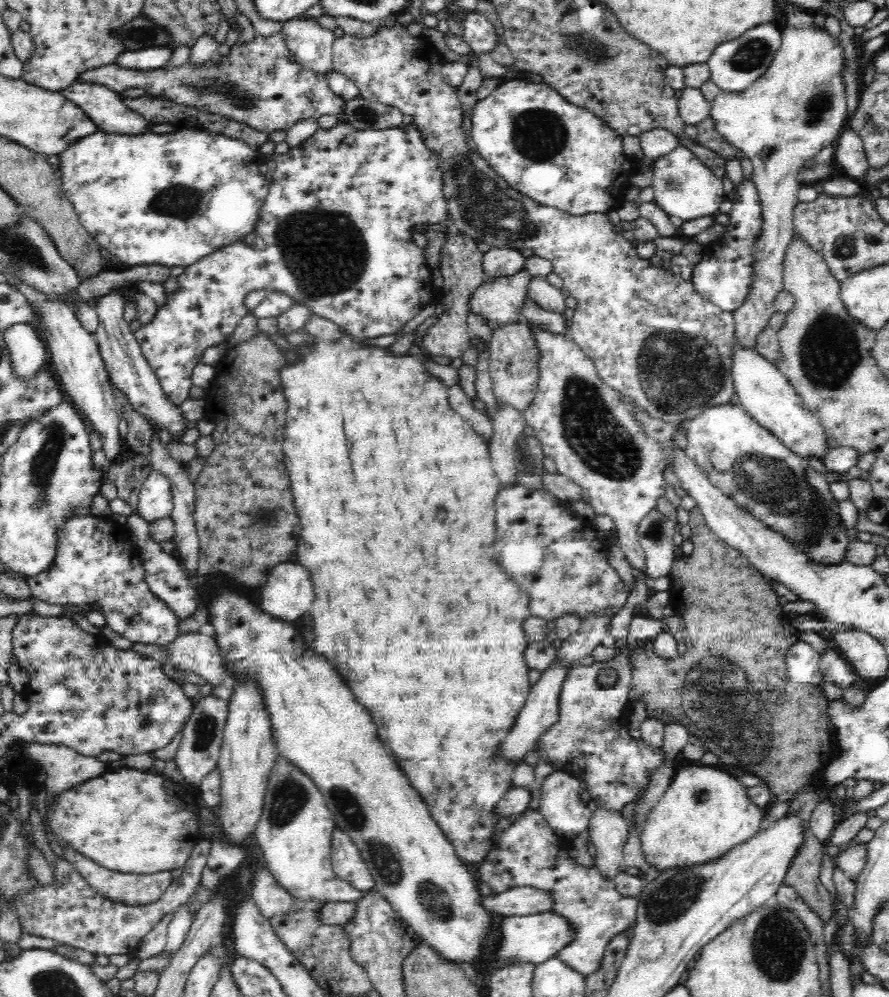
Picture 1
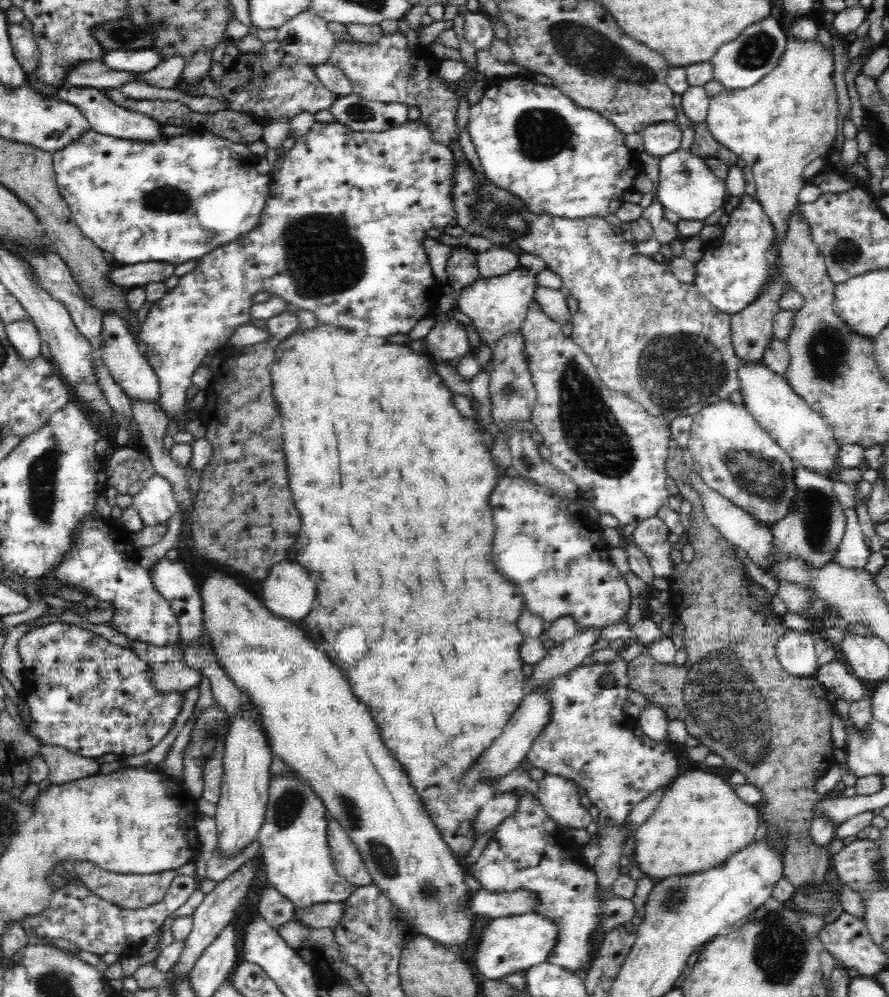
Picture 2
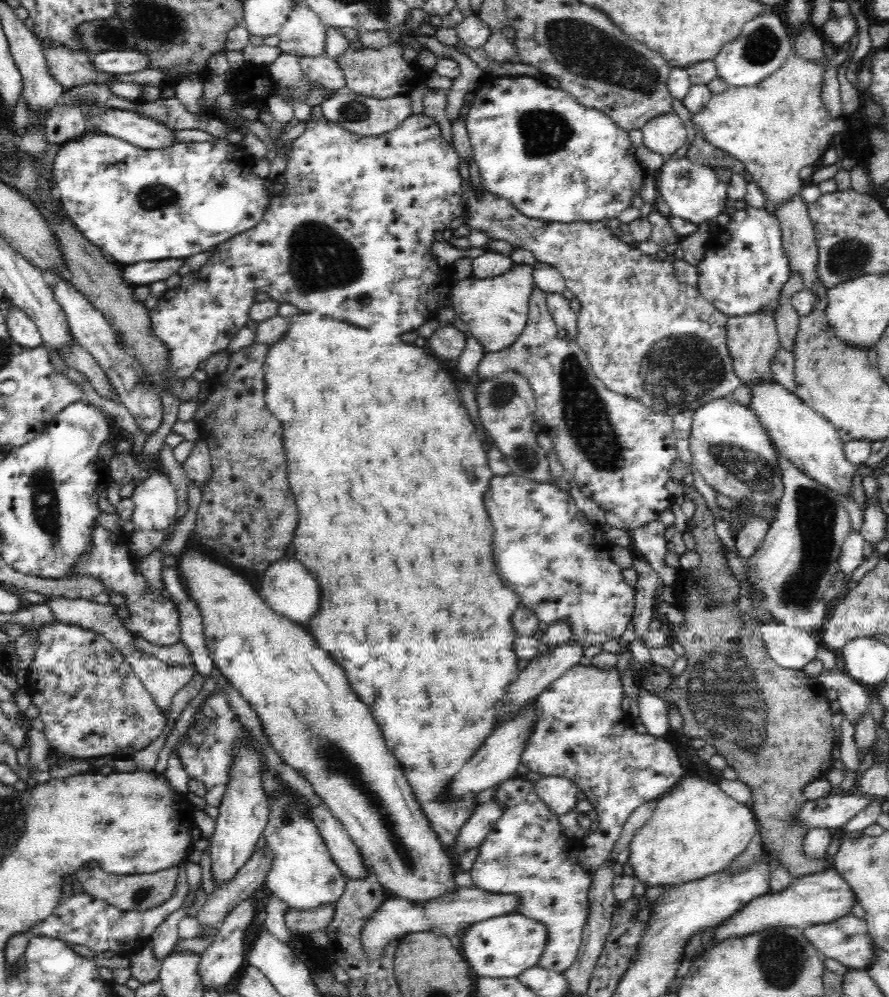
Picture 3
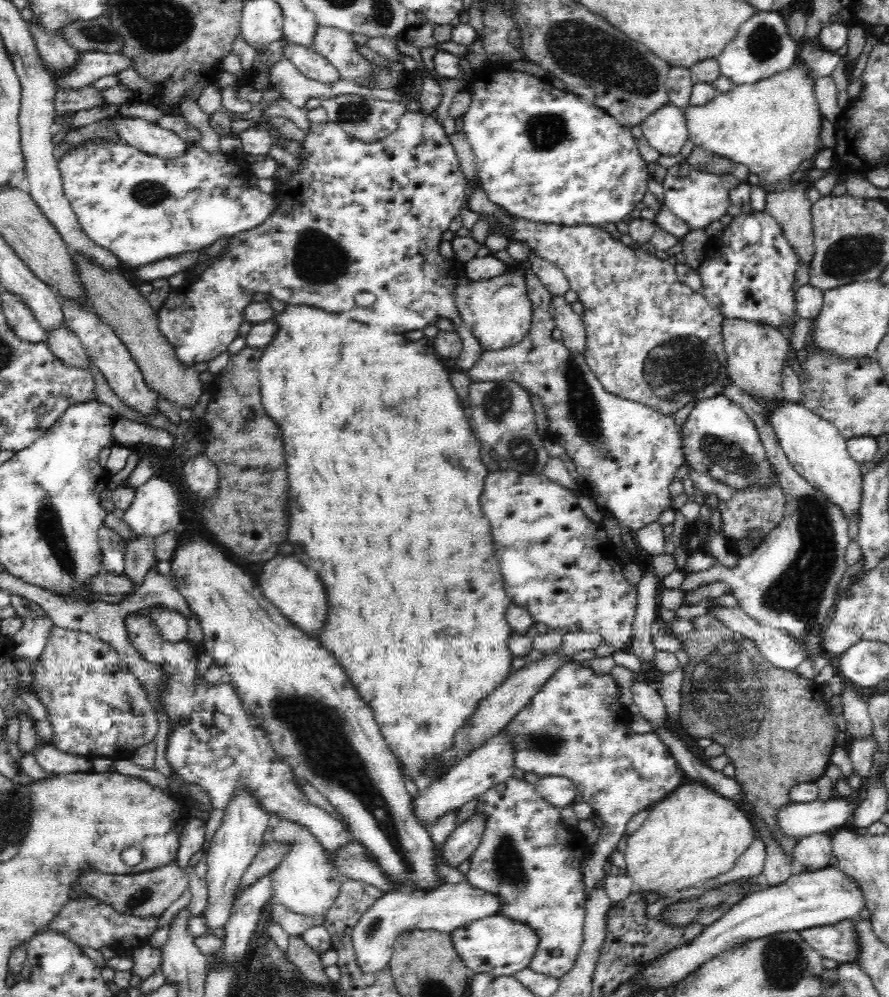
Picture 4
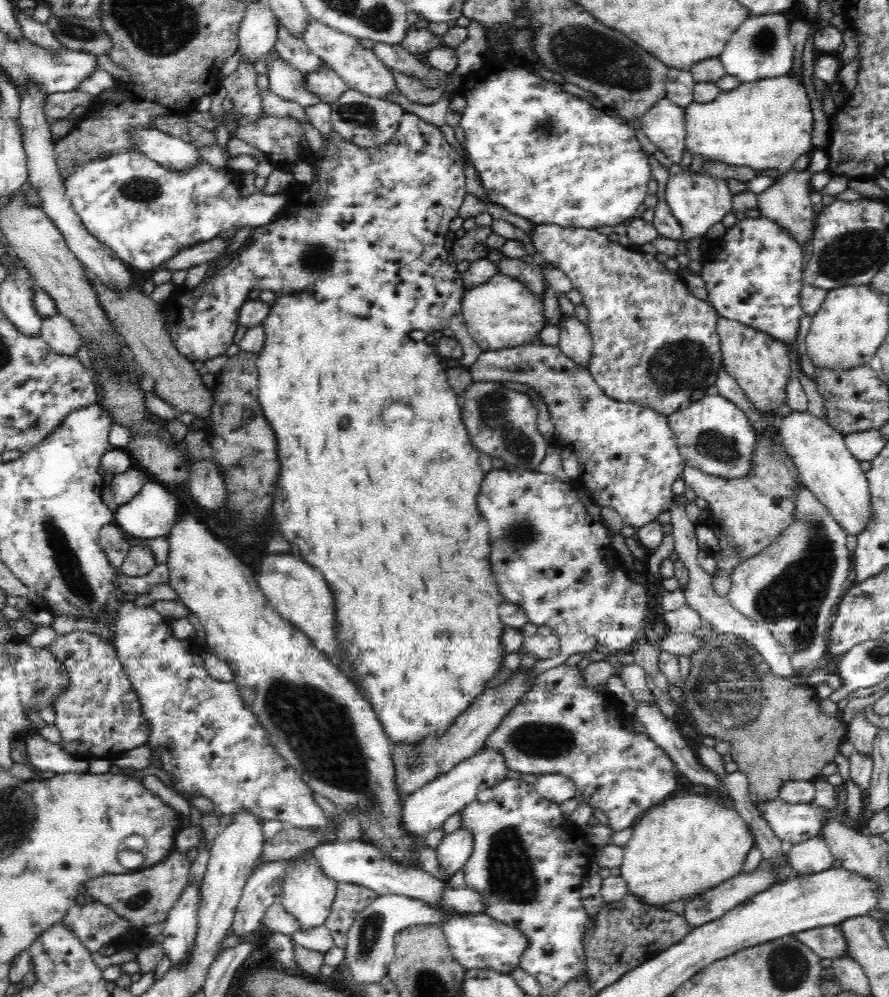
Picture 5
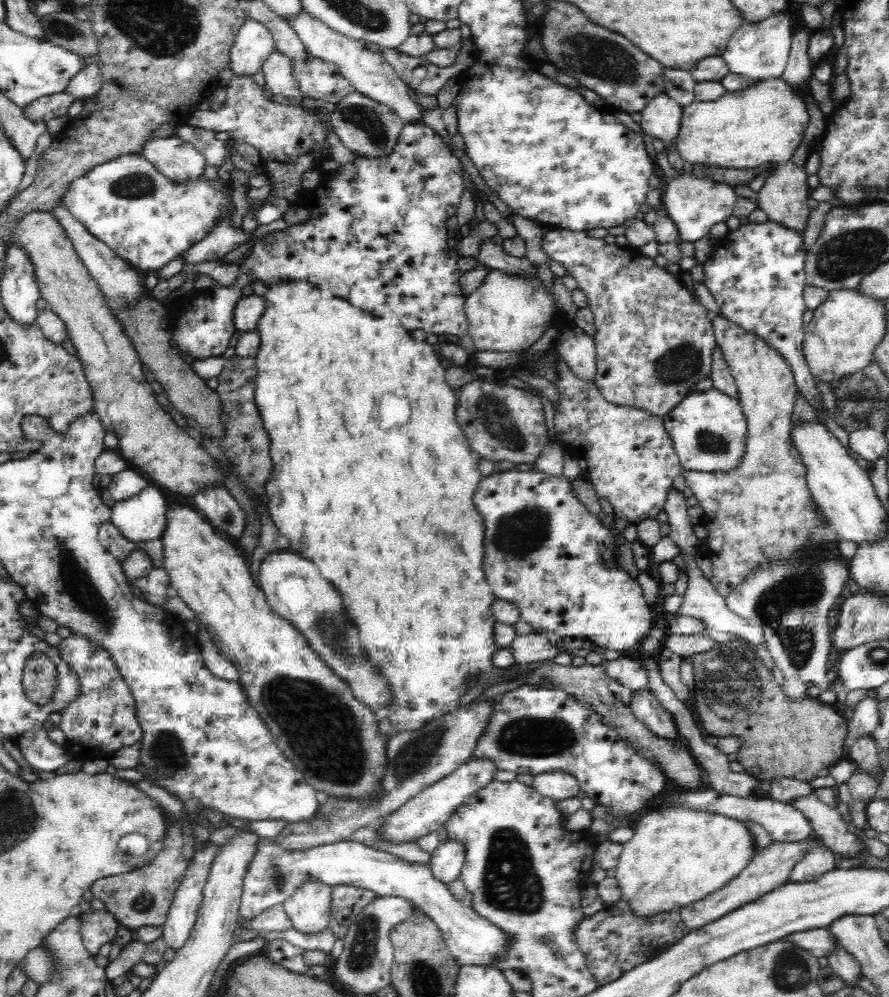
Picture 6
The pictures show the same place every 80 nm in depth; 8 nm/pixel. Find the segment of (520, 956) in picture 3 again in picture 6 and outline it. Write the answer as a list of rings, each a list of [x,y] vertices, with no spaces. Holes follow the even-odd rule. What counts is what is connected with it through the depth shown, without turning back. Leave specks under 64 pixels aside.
[[[259,838],[256,852],[243,879],[239,926],[267,908],[286,902],[293,891],[309,878],[319,880],[326,886],[352,885],[371,890],[377,896],[407,899],[438,925],[447,950],[460,964],[490,966],[511,945],[510,936],[500,930],[500,927],[492,925],[487,918],[480,917],[469,903],[455,899],[448,890],[448,885],[434,878],[428,865],[406,862],[396,855],[352,840],[288,851],[282,849],[276,838]]]

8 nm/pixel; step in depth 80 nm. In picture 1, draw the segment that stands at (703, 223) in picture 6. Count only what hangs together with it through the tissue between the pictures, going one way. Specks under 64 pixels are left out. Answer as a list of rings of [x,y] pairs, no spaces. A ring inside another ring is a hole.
[[[682,145],[655,161],[651,187],[654,191],[652,202],[660,206],[666,214],[678,216],[684,221],[712,217],[726,200],[721,178],[700,162],[689,148]]]

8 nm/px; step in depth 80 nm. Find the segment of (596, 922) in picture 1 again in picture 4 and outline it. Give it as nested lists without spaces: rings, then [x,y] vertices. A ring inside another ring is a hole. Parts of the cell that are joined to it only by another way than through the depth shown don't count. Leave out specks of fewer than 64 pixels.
[[[510,777],[506,782],[497,784],[495,787],[485,790],[478,796],[478,803],[476,803],[476,809],[474,814],[482,814],[485,816],[485,828],[481,837],[481,842],[476,851],[470,858],[470,869],[466,874],[466,881],[474,888],[481,891],[497,895],[500,899],[500,908],[496,910],[496,915],[504,915],[506,918],[511,918],[516,922],[523,922],[527,924],[535,934],[539,936],[539,946],[536,948],[532,960],[528,962],[528,967],[532,971],[544,976],[552,977],[556,980],[567,975],[570,970],[573,969],[574,963],[577,961],[580,953],[580,948],[584,942],[584,921],[585,921],[585,902],[584,897],[584,882],[582,875],[582,862],[584,862],[586,856],[588,856],[591,846],[588,844],[578,844],[576,836],[581,836],[581,833],[576,827],[568,828],[568,825],[561,817],[561,810],[556,809],[553,805],[545,802],[540,795],[536,792],[535,785],[524,781],[524,779],[516,779]]]

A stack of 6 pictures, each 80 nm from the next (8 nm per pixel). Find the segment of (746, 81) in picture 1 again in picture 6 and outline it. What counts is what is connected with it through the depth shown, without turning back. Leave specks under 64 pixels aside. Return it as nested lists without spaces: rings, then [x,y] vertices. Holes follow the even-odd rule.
[[[782,11],[769,16],[766,20],[757,23],[743,22],[738,30],[734,31],[726,52],[722,54],[726,64],[732,73],[748,77],[752,81],[763,81],[766,79],[780,79],[780,74],[784,72],[786,62],[789,57],[789,50],[792,42],[792,20]]]

